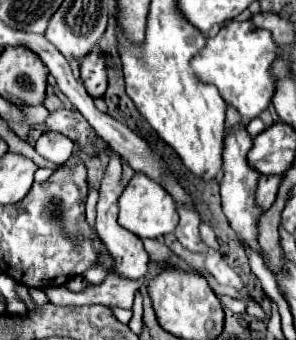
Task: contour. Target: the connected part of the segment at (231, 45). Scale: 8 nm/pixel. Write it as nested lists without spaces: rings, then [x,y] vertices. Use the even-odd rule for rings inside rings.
[[[232,21],[222,27],[216,37],[208,39],[206,47],[190,61],[190,69],[200,81],[216,85],[222,99],[232,103],[244,121],[250,121],[252,117],[258,117],[274,97],[276,85],[270,69],[278,51],[280,47],[266,29],[254,27],[252,21]]]

